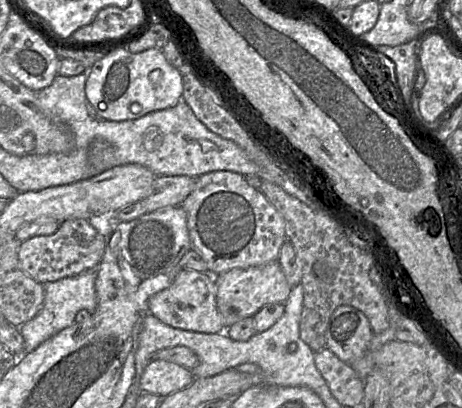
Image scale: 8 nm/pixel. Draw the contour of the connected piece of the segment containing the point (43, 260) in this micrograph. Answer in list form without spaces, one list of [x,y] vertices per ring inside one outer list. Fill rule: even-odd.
[[[68,219],[60,222],[59,229],[52,235],[34,236],[21,242],[18,259],[26,274],[44,284],[97,269],[104,256],[105,248],[106,236],[102,235],[88,220]]]

